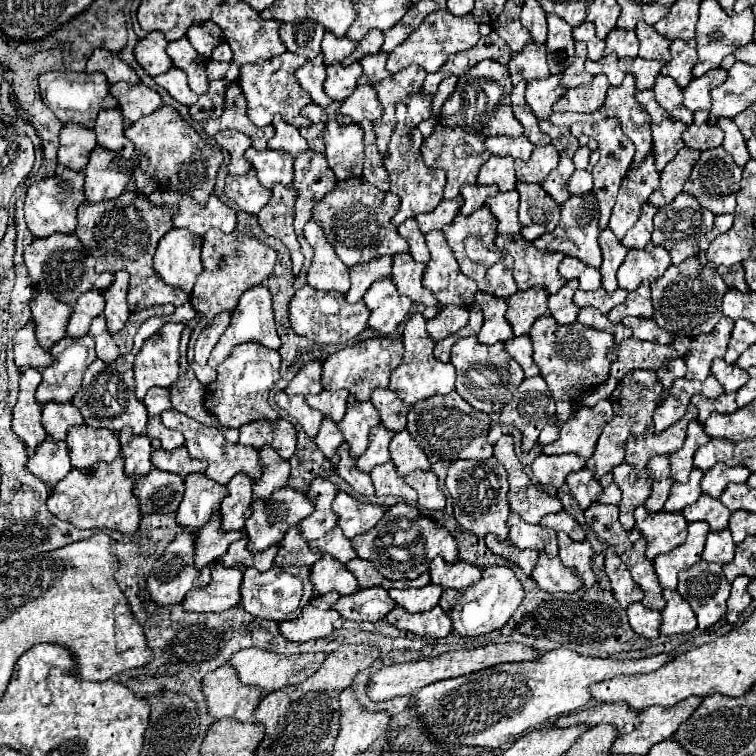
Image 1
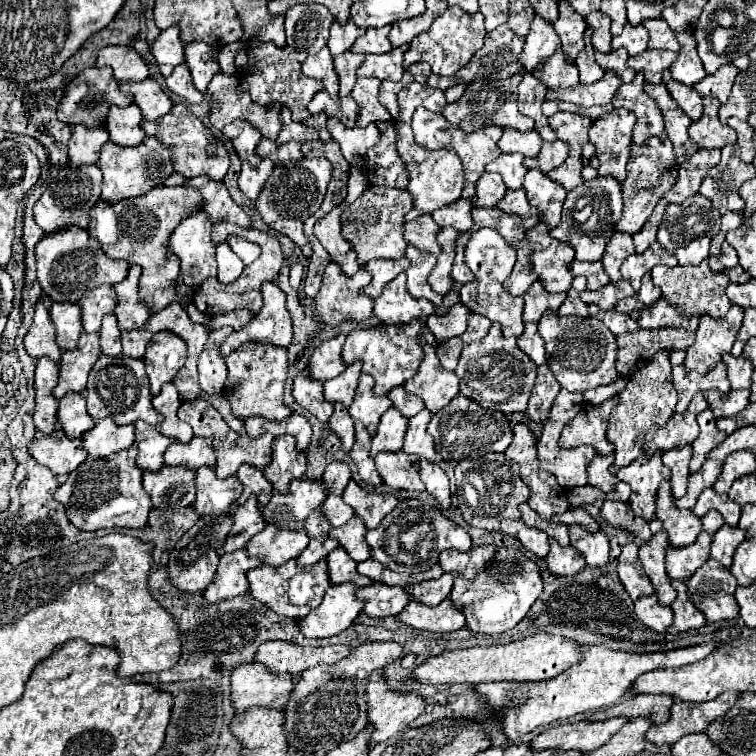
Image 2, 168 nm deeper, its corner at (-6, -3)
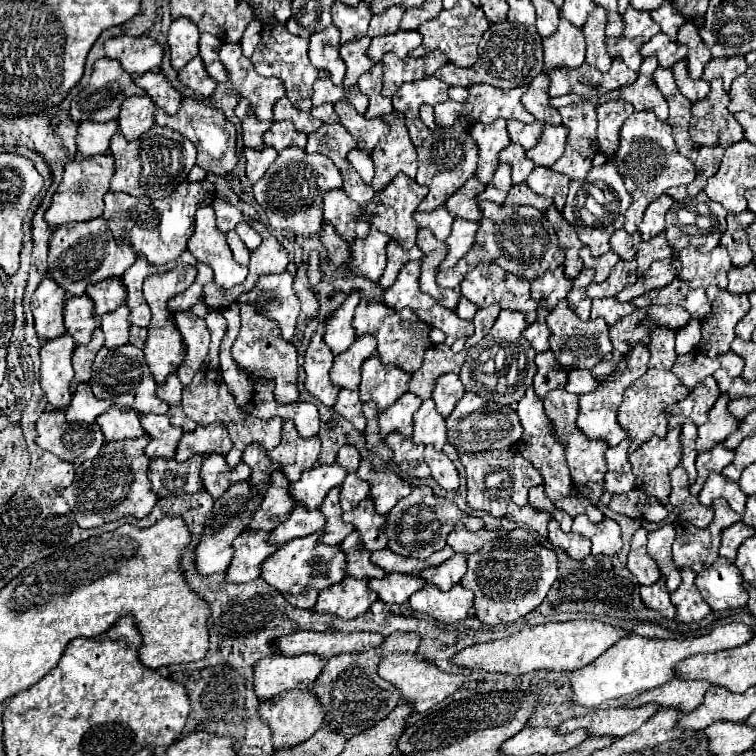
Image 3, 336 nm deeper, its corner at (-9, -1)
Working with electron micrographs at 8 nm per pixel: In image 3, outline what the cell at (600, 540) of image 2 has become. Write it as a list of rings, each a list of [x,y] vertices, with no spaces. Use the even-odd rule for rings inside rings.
[[[577,515],[573,519],[573,531],[593,541],[593,555],[615,555],[623,545],[619,525],[607,517],[599,523],[591,523],[585,515]]]

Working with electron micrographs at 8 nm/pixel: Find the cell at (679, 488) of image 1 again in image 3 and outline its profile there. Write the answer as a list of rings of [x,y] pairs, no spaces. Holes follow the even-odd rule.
[[[723,443],[715,445],[713,449],[709,449],[707,453],[699,453],[697,455],[697,481],[691,485],[691,495],[699,495],[699,491],[703,489],[705,479],[709,477],[709,473],[721,473],[723,467],[727,467],[735,457],[733,449],[725,449]]]

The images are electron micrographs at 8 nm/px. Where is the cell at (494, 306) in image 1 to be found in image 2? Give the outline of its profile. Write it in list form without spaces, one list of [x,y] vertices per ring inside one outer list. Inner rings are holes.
[[[478,229],[478,231],[472,233],[472,237],[470,237],[468,245],[466,245],[464,263],[472,269],[472,273],[476,275],[478,281],[462,285],[462,289],[460,289],[462,303],[470,311],[486,315],[488,319],[492,319],[492,323],[500,323],[502,325],[502,335],[520,337],[522,331],[524,331],[524,323],[522,323],[524,299],[522,297],[512,297],[510,293],[506,293],[502,289],[502,281],[510,275],[510,271],[514,269],[514,263],[516,263],[514,249],[502,239],[502,235],[498,235],[498,231],[494,231],[494,229]]]

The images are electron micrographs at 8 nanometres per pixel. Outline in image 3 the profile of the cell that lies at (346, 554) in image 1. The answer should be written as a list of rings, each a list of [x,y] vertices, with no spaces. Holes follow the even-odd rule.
[[[367,497],[357,505],[357,509],[343,513],[343,521],[355,525],[355,529],[361,533],[361,541],[369,551],[377,551],[387,547],[385,537],[385,515],[379,515],[373,509],[373,499]]]

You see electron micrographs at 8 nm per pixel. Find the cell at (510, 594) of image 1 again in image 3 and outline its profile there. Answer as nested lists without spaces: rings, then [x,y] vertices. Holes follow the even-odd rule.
[[[513,529],[507,535],[489,541],[477,553],[469,555],[469,569],[461,585],[475,593],[475,615],[481,623],[515,623],[541,605],[557,579],[557,555],[539,543],[539,535],[529,529]]]

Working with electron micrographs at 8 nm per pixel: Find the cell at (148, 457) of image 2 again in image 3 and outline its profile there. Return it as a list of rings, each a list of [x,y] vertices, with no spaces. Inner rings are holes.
[[[141,415],[141,425],[145,433],[151,435],[151,443],[145,449],[145,455],[155,459],[155,457],[165,457],[173,459],[175,457],[175,447],[183,435],[181,427],[171,425],[169,415]]]

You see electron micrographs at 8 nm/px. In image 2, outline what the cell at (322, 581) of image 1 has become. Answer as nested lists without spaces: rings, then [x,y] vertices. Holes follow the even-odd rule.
[[[336,547],[328,559],[328,575],[330,575],[330,583],[332,585],[340,585],[340,583],[354,583],[356,587],[366,587],[372,583],[370,577],[362,577],[356,571],[356,561],[350,559],[350,555],[346,555],[346,551],[342,547]]]

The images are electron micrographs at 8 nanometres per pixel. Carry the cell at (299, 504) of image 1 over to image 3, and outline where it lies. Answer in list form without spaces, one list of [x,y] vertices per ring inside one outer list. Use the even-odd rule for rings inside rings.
[[[317,465],[311,471],[305,471],[301,479],[291,485],[291,497],[307,509],[315,509],[333,487],[341,485],[343,479],[345,469],[341,469],[341,465]]]

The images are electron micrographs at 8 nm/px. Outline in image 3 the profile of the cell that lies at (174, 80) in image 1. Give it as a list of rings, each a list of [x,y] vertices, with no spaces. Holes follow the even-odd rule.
[[[199,57],[191,59],[191,61],[179,71],[179,79],[181,79],[181,83],[185,83],[187,87],[199,91],[203,97],[213,95],[215,89],[217,89],[217,81],[213,81],[213,79],[205,73],[205,65],[201,65],[201,59],[199,59]]]

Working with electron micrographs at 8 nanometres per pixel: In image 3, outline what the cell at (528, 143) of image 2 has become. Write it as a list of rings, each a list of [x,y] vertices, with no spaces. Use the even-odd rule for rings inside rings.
[[[509,119],[507,121],[507,129],[509,129],[509,137],[513,143],[519,143],[523,145],[525,149],[531,149],[539,135],[541,135],[541,129],[543,129],[543,123],[541,121],[533,121],[533,123],[521,123],[521,121],[515,121],[515,119]]]

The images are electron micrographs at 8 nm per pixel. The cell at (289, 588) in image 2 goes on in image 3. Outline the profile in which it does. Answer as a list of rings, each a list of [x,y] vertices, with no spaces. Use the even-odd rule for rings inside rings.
[[[323,531],[311,533],[309,537],[301,537],[297,541],[289,541],[289,545],[279,547],[261,569],[261,577],[277,589],[293,607],[299,609],[313,609],[317,603],[317,597],[323,589],[339,583],[345,573],[345,553],[341,553],[341,547],[329,547],[323,545],[319,539],[323,537]]]

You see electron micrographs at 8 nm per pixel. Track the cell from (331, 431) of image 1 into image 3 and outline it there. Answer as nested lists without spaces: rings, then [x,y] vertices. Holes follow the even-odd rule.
[[[341,389],[337,395],[337,401],[333,405],[333,409],[337,413],[341,413],[347,421],[351,421],[355,425],[357,431],[365,429],[365,417],[363,417],[363,403],[359,399],[357,391],[349,391],[349,389]]]

